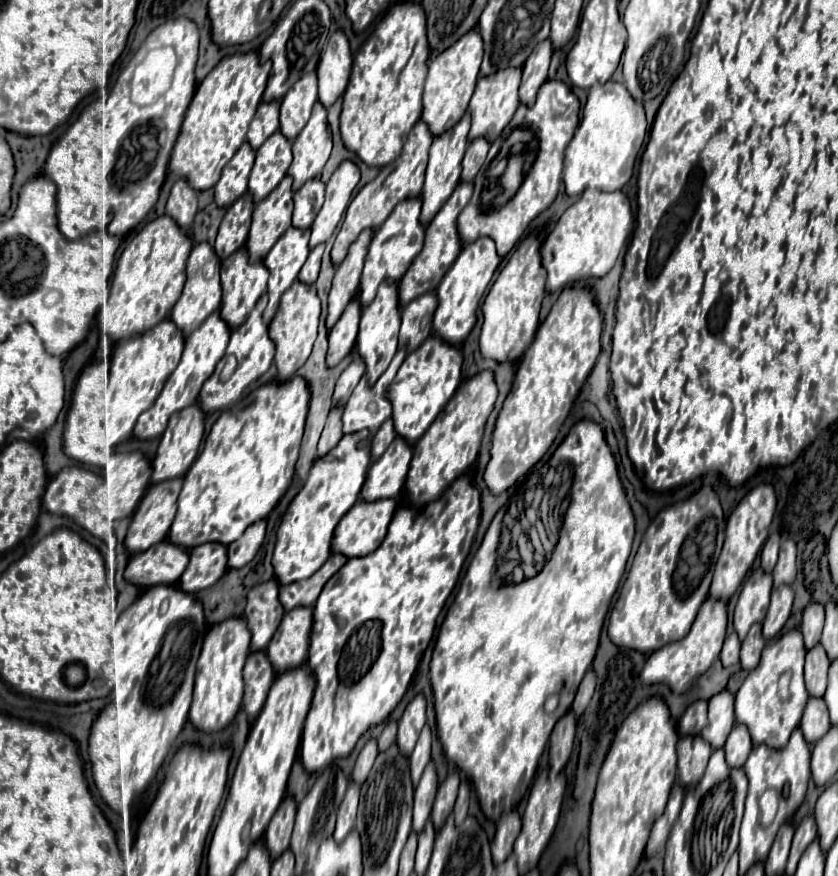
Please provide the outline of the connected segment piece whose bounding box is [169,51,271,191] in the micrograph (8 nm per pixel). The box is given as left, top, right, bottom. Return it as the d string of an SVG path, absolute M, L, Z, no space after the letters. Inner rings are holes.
M253 51L235 53L223 57L213 67L213 71L199 83L189 103L189 109L185 113L169 161L169 169L175 175L185 177L195 191L213 187L221 175L221 169L227 165L227 161L235 155L235 151L245 141L247 127L265 91L269 71L271 71L271 61L261 63L257 53Z

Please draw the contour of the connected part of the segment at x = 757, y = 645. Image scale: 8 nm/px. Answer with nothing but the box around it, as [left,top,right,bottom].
[741,623,765,671]

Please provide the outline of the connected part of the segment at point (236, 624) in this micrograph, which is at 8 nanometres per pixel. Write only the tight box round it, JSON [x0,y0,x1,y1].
[189,617,249,731]

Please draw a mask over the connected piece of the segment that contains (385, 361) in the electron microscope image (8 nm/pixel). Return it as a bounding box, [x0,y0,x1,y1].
[355,281,401,385]

